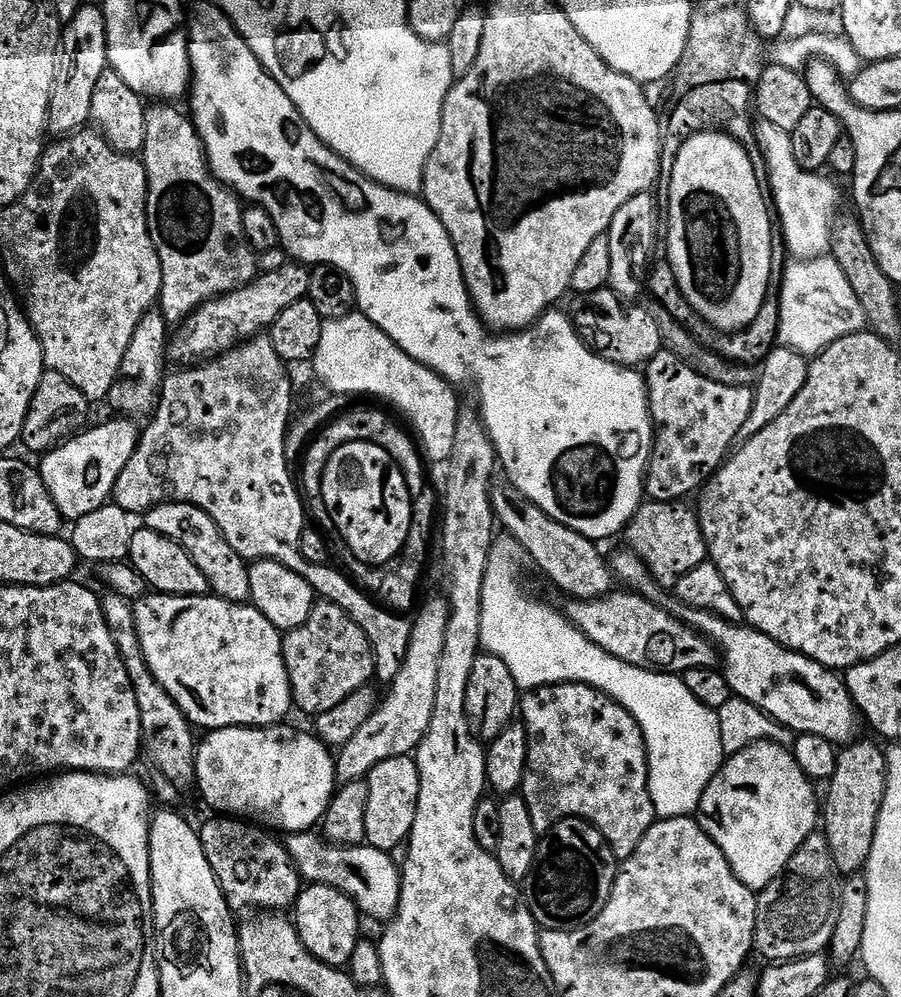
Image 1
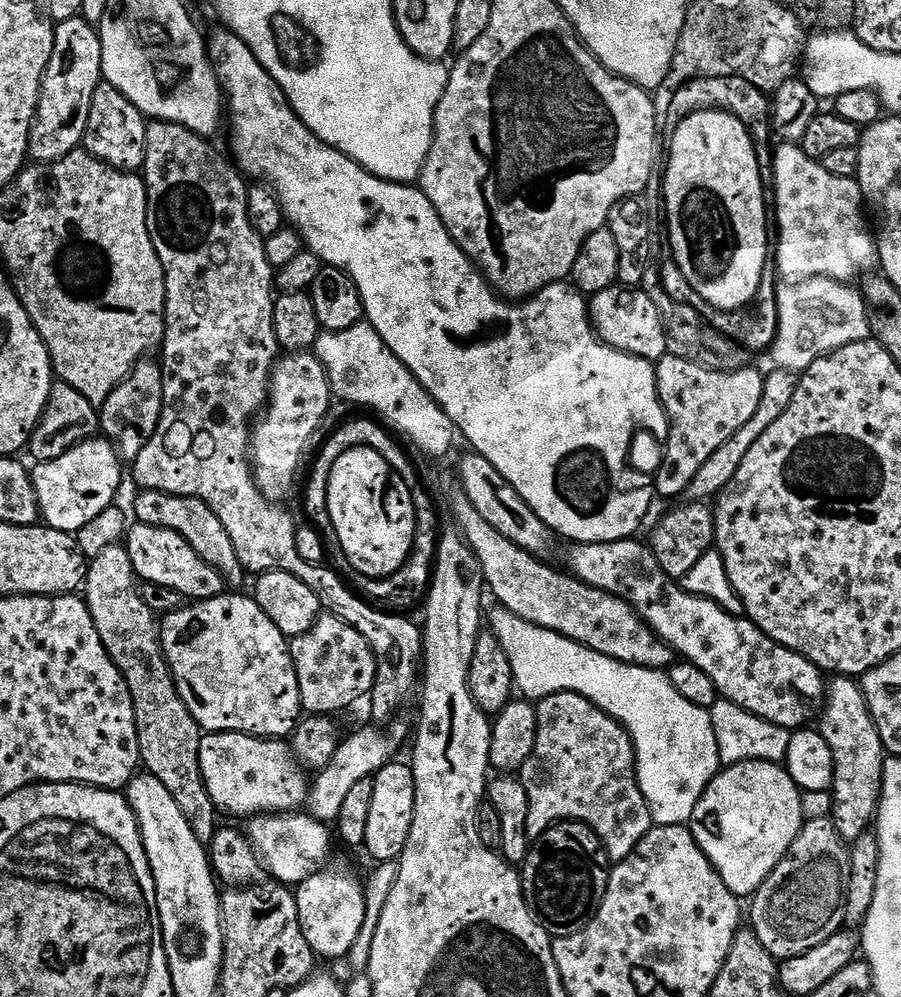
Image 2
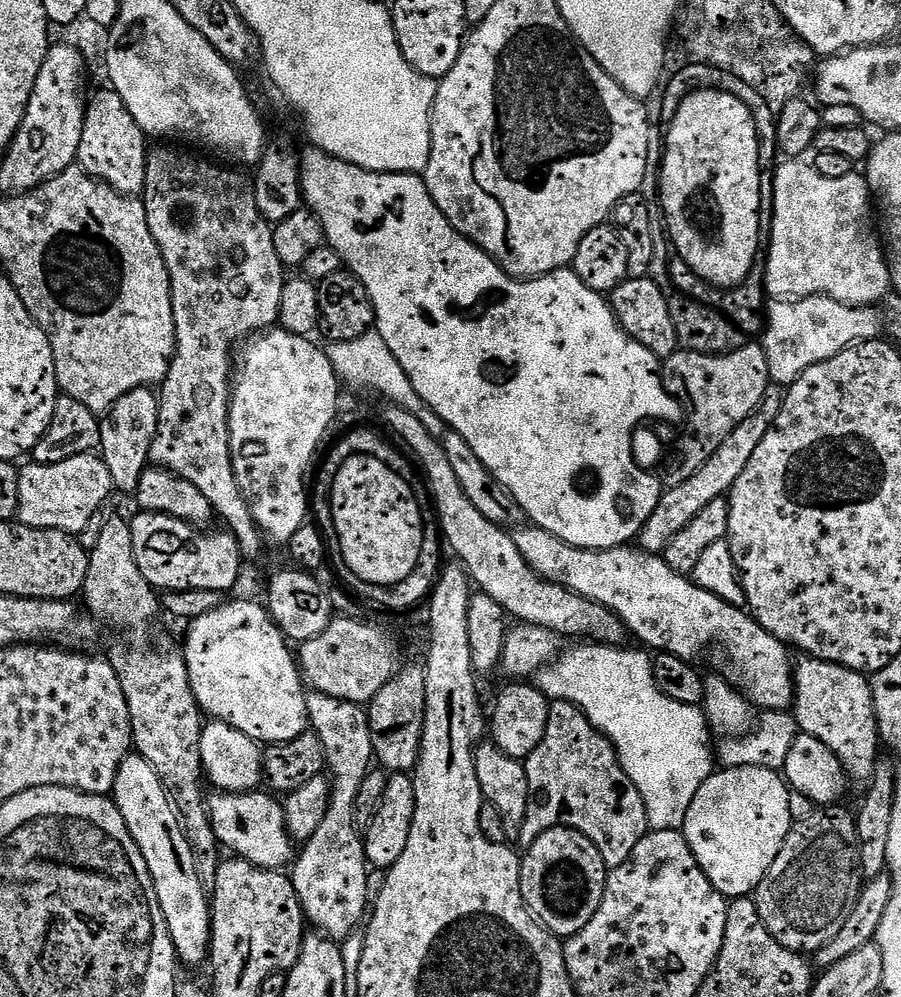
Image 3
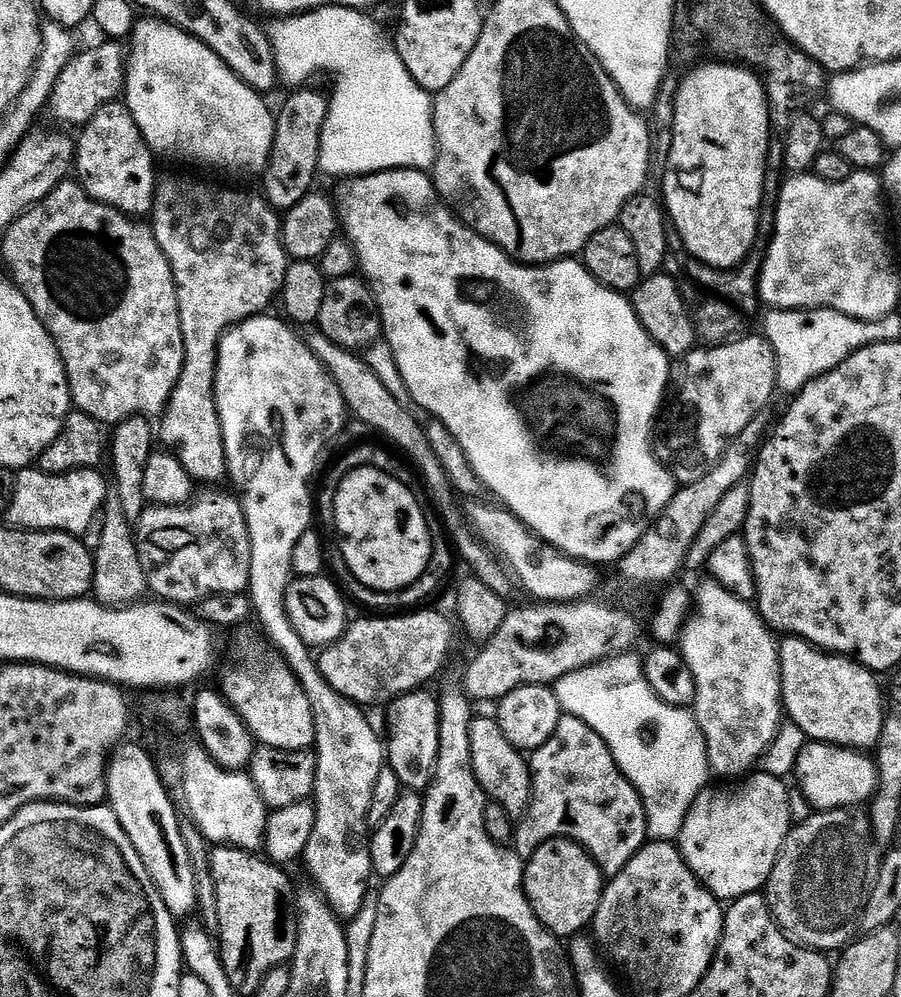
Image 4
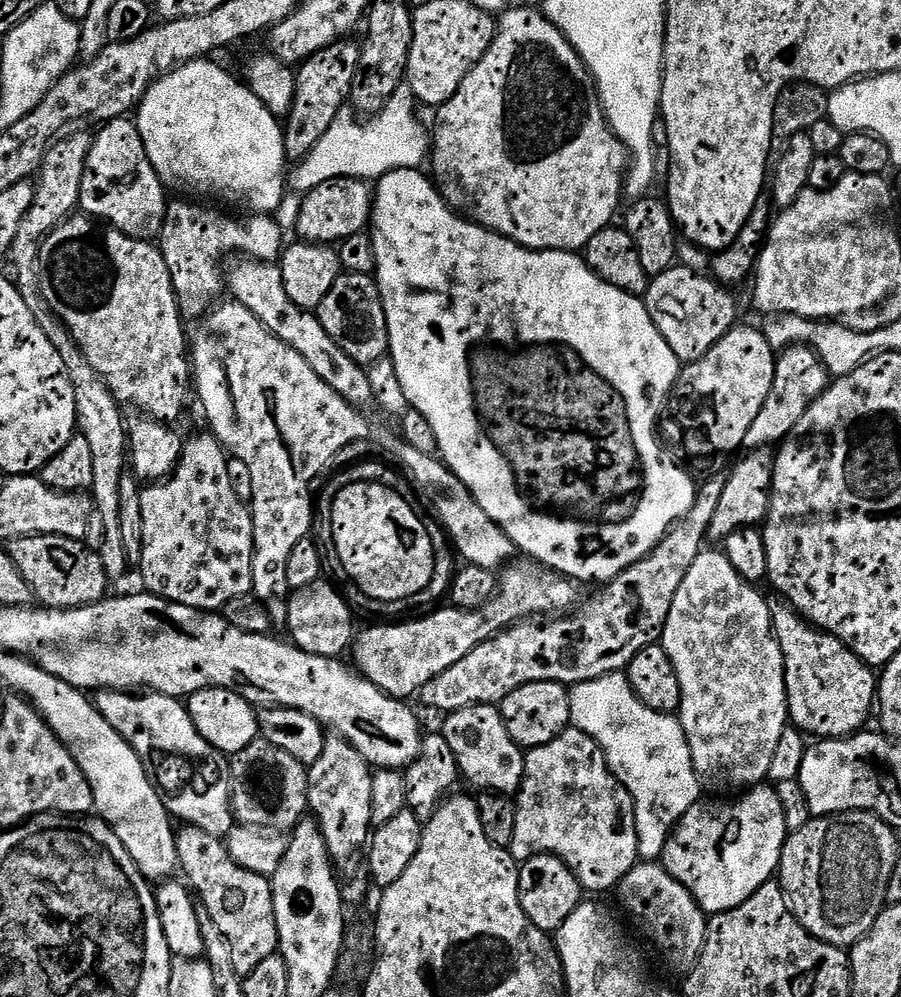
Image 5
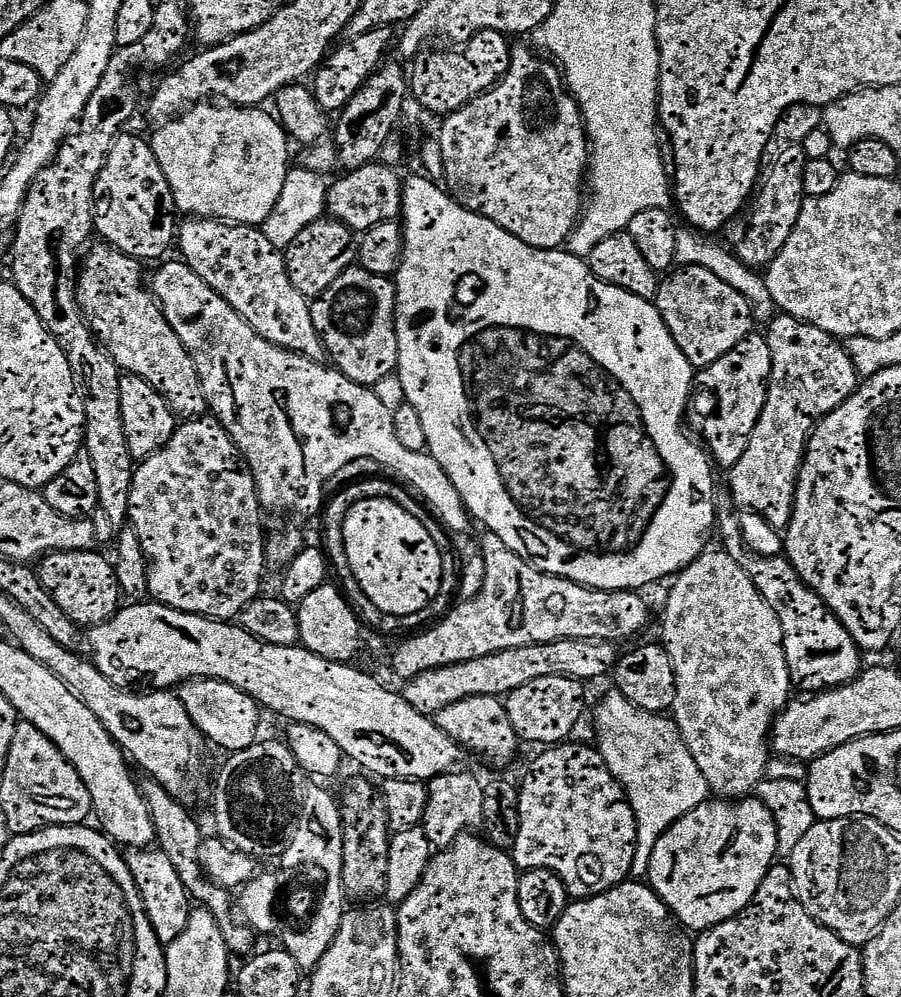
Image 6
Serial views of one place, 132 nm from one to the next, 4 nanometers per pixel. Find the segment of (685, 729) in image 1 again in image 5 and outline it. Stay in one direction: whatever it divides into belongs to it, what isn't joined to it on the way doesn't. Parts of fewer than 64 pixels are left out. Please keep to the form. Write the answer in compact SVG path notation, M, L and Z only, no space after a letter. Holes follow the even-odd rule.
M612 672L609 676L571 685L568 697L572 724L580 732L594 738L594 742L598 742L598 746L604 751L610 770L632 796L636 807L639 859L644 862L659 861L663 857L664 845L667 844L672 829L701 799L702 785L700 779L696 777L684 728L675 715L656 712L650 706L643 704L636 696L636 691L632 689L632 684L624 672Z

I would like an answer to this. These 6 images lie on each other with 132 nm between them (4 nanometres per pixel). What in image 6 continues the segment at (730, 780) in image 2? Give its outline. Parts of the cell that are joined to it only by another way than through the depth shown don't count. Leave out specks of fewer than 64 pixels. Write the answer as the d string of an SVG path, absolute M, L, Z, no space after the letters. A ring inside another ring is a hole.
M709 798L694 810L690 810L690 814L686 814L681 820L671 824L662 834L662 838L658 838L658 842L654 846L654 854L650 858L650 866L648 867L646 880L652 891L660 895L660 900L667 906L668 911L672 913L673 917L675 917L685 929L699 934L708 931L709 928L718 926L722 922L726 922L730 918L734 918L755 900L756 891L759 890L762 882L768 877L768 871L777 863L778 846L779 830L776 827L776 820L772 816L771 810L769 810L760 799L741 798L739 800L721 800L719 798Z

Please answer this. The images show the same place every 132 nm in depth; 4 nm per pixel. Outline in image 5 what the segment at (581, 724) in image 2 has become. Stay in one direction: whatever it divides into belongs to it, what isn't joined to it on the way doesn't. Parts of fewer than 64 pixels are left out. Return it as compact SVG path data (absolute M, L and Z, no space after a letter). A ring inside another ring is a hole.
M574 726L542 746L527 749L524 757L524 780L514 799L516 822L510 851L518 862L543 854L559 856L567 864L569 871L576 875L585 893L608 892L611 888L613 891L625 874L638 863L640 843L632 796L610 770L598 742L594 742L594 738Z

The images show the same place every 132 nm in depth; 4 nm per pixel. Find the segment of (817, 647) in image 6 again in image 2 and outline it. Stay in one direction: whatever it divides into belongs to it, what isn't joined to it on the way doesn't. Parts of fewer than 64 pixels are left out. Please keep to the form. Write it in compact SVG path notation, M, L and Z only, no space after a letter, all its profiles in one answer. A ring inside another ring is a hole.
M836 678L827 685L823 697L824 709L820 712L818 730L834 754L834 778L830 796L837 800L830 812L841 838L846 842L856 840L873 827L880 807L880 795L884 785L884 743L878 734L878 726L868 709L863 687L852 678Z

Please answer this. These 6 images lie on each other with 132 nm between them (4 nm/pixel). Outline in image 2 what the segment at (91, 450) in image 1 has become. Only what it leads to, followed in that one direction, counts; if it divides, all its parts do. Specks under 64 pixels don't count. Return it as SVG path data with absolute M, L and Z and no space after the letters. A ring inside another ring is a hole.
M93 438L72 448L62 458L45 464L37 463L31 469L36 501L40 504L43 523L54 530L80 532L90 518L98 518L102 510L113 507L116 491L120 488L122 461L115 448L103 438Z

